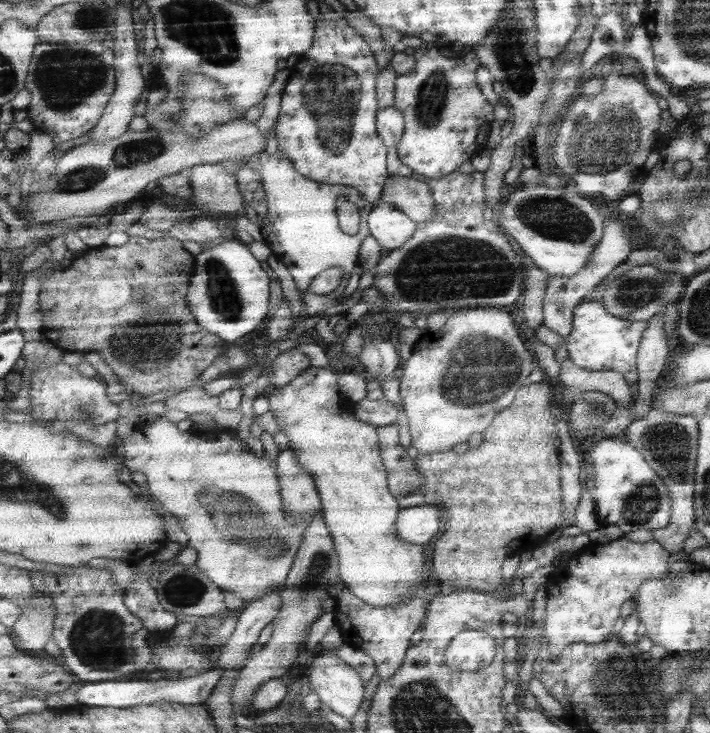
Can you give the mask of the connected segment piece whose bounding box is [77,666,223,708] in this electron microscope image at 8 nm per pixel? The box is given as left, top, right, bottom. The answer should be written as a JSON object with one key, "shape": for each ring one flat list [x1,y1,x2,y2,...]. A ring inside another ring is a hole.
{"shape":[[217,666,211,672,191,676,191,678,181,678,181,680,161,678,161,680,149,684,145,678,135,678,135,680,85,684,77,694,77,702,87,708,131,708,137,704,155,704,155,702,177,702,183,706,203,706,203,704,207,704,207,700,215,692,221,678,223,678,223,668]]}

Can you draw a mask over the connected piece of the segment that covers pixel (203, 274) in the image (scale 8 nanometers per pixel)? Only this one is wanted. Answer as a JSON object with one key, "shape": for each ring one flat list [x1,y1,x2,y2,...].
{"shape":[[227,238,225,244,205,248,197,258,197,270,191,280,189,306,203,328,233,344,241,336,257,330,269,318,269,294,273,292,273,278,265,272,261,262,251,254,241,240]]}

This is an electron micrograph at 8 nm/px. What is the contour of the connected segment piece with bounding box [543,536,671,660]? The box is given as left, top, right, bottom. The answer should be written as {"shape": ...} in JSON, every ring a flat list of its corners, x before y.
{"shape":[[621,536,609,544,591,544,585,552,555,568,545,584,549,604,543,632,555,660,567,646,611,640,615,636,615,622,621,616,621,606,625,602,635,602,637,590,645,580,665,580,669,574,669,556,671,554,663,550,659,542,633,542]]}

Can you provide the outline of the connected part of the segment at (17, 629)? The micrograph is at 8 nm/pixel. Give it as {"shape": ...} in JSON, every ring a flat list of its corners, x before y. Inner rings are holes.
{"shape":[[39,592,37,604,25,608,21,620,13,626,13,632,17,636,15,646,33,656,45,654,47,642,55,640,55,620,57,608,53,604,53,598,45,592]]}

